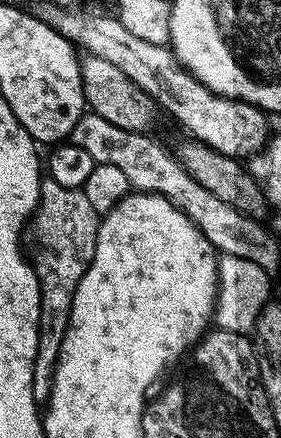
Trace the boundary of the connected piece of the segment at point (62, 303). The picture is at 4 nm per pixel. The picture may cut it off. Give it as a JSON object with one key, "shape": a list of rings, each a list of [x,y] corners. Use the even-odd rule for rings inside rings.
{"shape":[[[50,178],[42,182],[41,196],[33,209],[31,225],[26,226],[23,232],[23,250],[39,281],[41,294],[39,349],[35,349],[31,377],[31,389],[38,401],[48,400],[53,388],[67,321],[71,317],[71,305],[75,301],[75,289],[79,289],[79,281],[83,281],[83,273],[87,273],[91,257],[95,257],[98,222],[99,212],[91,209],[91,201],[87,201],[82,188],[67,189]]]}

